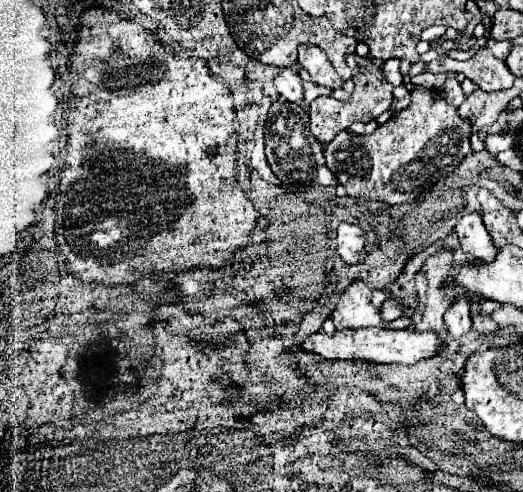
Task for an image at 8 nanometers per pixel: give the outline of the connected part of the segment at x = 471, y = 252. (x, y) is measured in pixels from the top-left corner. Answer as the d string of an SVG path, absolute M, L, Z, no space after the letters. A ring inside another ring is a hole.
M470 212L470 214L462 216L454 230L456 230L456 234L460 238L460 246L468 254L468 258L494 260L498 248L492 244L492 238L486 232L486 228L482 224L482 216L478 212Z

